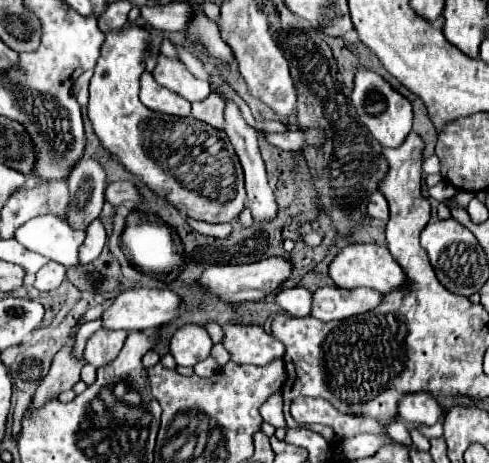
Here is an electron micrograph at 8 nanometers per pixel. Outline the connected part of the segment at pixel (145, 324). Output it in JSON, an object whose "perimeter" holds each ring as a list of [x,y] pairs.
{"perimeter":[[[128,289],[120,293],[114,303],[102,313],[100,321],[104,329],[124,329],[124,331],[146,331],[154,327],[162,327],[182,315],[180,297],[170,289]]]}

